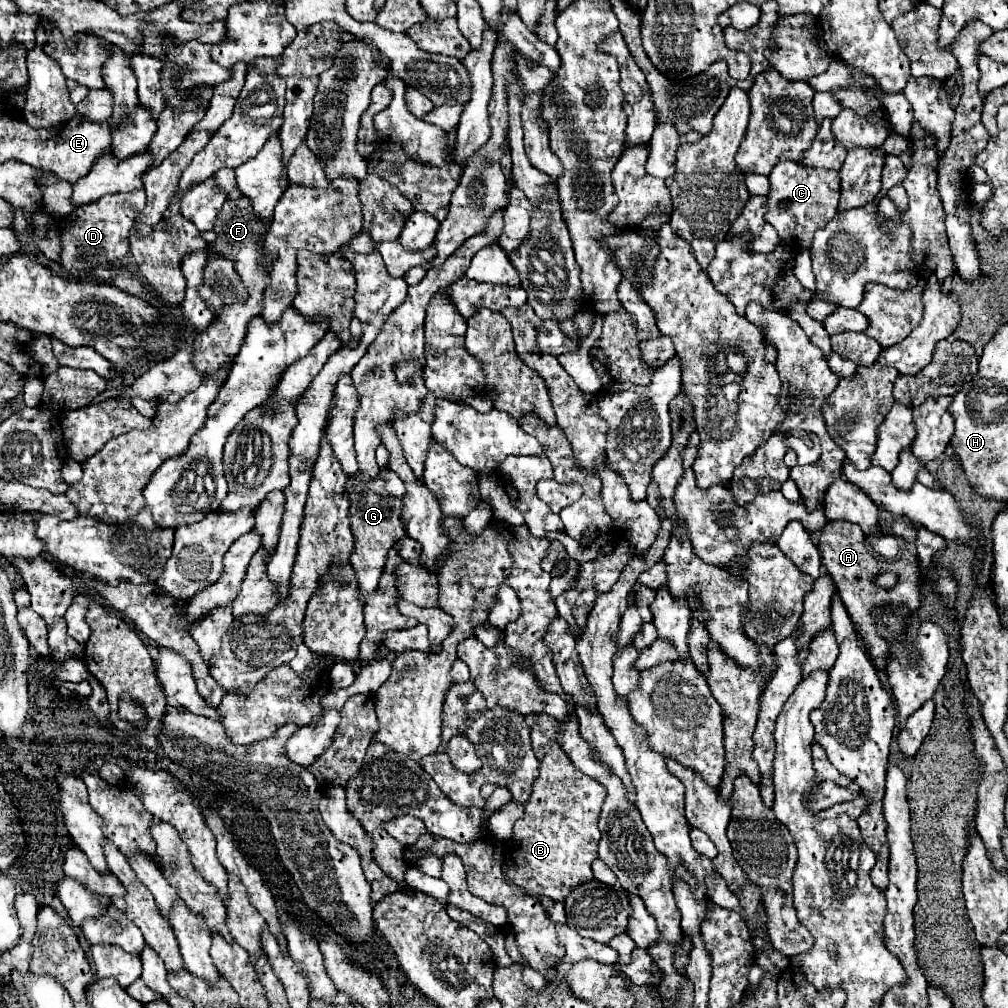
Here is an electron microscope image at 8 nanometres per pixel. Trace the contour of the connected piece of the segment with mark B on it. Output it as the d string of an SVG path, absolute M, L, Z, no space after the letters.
M539 714L535 726L531 726L531 746L541 762L539 776L533 784L525 814L517 820L513 836L505 846L505 874L529 894L547 896L553 902L565 902L575 886L593 880L591 862L597 858L601 838L597 820L605 800L605 786L577 770L561 750L557 742L559 724L559 720Z

